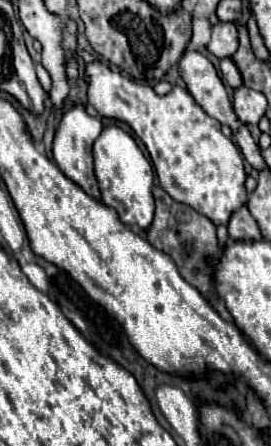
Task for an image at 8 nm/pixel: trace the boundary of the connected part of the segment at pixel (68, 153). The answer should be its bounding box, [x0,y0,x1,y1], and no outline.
[53,104,103,200]

